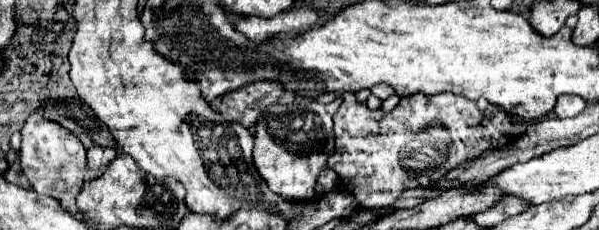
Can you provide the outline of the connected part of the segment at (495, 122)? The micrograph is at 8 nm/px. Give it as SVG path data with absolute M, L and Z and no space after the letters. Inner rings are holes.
M345 92L345 100L335 112L333 122L335 154L329 158L329 168L337 172L345 186L353 186L353 196L363 210L375 212L383 208L391 212L389 206L409 186L429 186L441 180L441 176L447 176L453 168L513 138L513 116L503 108L487 100L473 102L453 94L403 96L389 114L383 114L381 110L369 110L365 104L359 104L353 92ZM483 132L491 132L489 144L483 142ZM409 160L429 160L429 164L417 170L417 182L413 184L403 182L409 180Z

